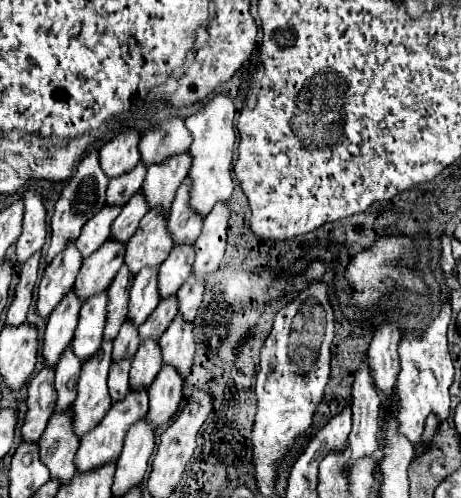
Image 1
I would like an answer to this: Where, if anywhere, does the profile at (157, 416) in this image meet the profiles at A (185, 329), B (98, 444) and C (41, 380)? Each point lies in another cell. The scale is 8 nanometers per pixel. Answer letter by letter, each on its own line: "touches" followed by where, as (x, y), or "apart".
A: touches (175, 370)
B: touches (147, 403)
C: apart

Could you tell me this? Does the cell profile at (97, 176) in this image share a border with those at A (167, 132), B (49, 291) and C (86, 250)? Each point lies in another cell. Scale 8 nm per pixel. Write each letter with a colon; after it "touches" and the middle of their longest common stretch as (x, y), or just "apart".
A: apart
B: touches (60, 252)
C: touches (86, 223)

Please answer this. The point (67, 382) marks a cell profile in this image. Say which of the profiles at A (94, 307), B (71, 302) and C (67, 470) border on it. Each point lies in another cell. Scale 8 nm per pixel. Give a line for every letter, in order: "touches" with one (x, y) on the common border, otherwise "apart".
A: touches (75, 355)
B: touches (60, 357)
C: touches (60, 412)

